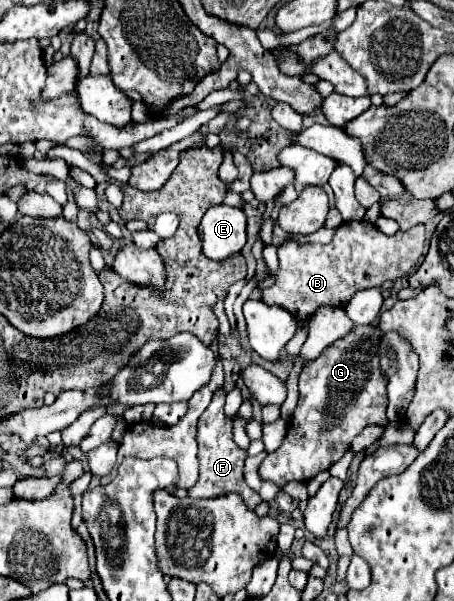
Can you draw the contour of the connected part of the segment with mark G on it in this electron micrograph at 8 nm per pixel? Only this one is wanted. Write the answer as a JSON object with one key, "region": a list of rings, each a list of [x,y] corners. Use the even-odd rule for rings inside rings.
{"region":[[[353,326],[351,334],[333,342],[319,358],[303,366],[299,374],[299,404],[291,416],[291,426],[287,428],[283,444],[267,454],[259,466],[259,476],[263,480],[275,482],[279,488],[291,480],[307,482],[317,472],[337,462],[365,426],[387,424],[387,378],[379,368],[377,342],[377,328]],[[337,418],[339,422],[335,424]]]}

